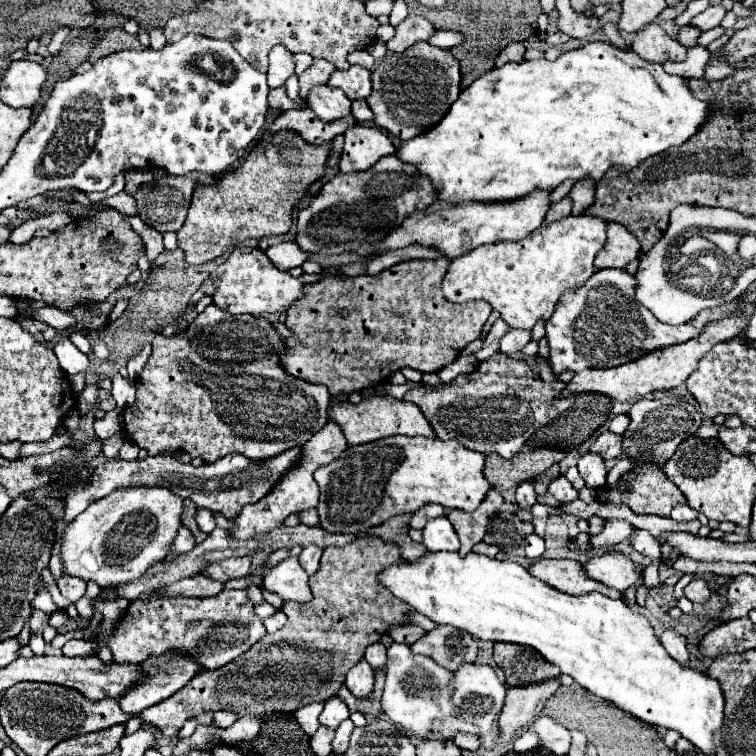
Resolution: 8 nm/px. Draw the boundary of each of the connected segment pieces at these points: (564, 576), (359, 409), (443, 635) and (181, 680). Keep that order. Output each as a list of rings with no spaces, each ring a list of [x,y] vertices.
[[[537,560],[529,566],[529,572],[543,580],[545,584],[553,586],[555,590],[561,590],[561,592],[567,592],[567,594],[573,594],[573,596],[581,596],[581,594],[587,594],[591,590],[595,592],[603,592],[607,596],[621,596],[617,590],[589,578],[579,562],[575,560]]]
[[[371,396],[363,398],[359,404],[351,402],[339,402],[329,408],[329,420],[337,422],[347,438],[347,446],[359,446],[367,444],[379,438],[395,436],[395,434],[405,434],[405,436],[435,436],[427,418],[419,410],[419,406],[409,404],[405,400],[389,398],[389,396]]]
[[[435,626],[431,632],[409,644],[415,654],[433,658],[439,666],[455,670],[463,662],[475,662],[477,642],[471,634],[453,630],[453,626]]]
[[[163,654],[157,662],[139,668],[145,674],[145,682],[133,686],[125,698],[119,698],[121,710],[131,716],[173,696],[201,672],[201,666],[197,666],[189,654]]]

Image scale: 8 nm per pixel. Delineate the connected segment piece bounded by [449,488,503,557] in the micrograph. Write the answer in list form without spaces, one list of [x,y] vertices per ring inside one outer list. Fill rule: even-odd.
[[[491,488],[477,510],[473,510],[473,512],[453,510],[449,514],[449,520],[451,520],[455,532],[457,532],[459,540],[461,540],[461,550],[459,550],[461,557],[465,556],[467,552],[471,552],[471,548],[477,542],[483,540],[485,530],[487,530],[487,520],[501,506],[501,502],[503,502],[503,496],[495,488]]]

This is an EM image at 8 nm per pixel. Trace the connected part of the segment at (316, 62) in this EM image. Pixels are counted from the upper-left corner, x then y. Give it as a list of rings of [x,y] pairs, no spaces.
[[[313,58],[313,64],[299,76],[301,98],[307,98],[309,90],[315,84],[325,84],[333,72],[335,72],[335,66],[331,62],[325,62],[323,58]]]

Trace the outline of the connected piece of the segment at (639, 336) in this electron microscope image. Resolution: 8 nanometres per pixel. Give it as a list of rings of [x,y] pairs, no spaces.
[[[619,268],[599,270],[583,286],[579,286],[577,290],[569,290],[569,294],[565,294],[565,298],[561,298],[561,302],[557,304],[557,310],[553,312],[553,316],[547,320],[547,340],[549,340],[549,348],[551,348],[551,352],[549,352],[551,370],[555,374],[561,374],[565,370],[581,372],[585,368],[611,368],[611,366],[619,366],[619,364],[637,360],[639,356],[643,356],[645,352],[649,352],[653,348],[665,348],[665,346],[695,338],[707,322],[713,322],[727,314],[733,314],[737,310],[735,302],[737,300],[723,304],[719,308],[703,310],[691,322],[687,322],[683,326],[669,326],[669,324],[659,322],[653,314],[649,314],[647,308],[639,306],[639,302],[635,300],[635,278],[631,274],[627,274],[625,270],[619,270]]]

